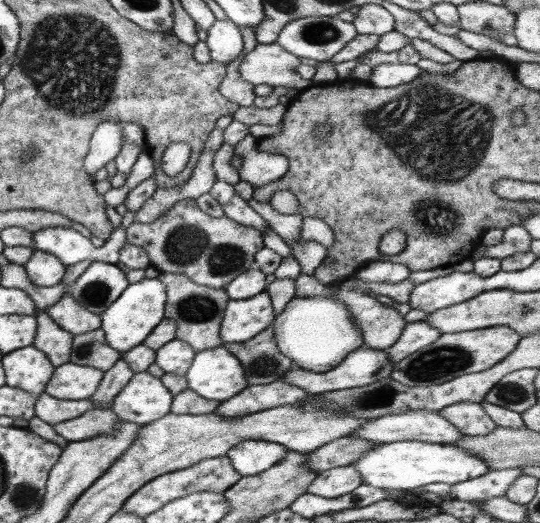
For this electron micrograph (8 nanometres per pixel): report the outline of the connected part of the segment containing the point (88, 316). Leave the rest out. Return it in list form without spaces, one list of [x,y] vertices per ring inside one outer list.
[[[65,293],[45,312],[63,329],[73,335],[99,329],[100,314],[83,308],[70,294]]]

